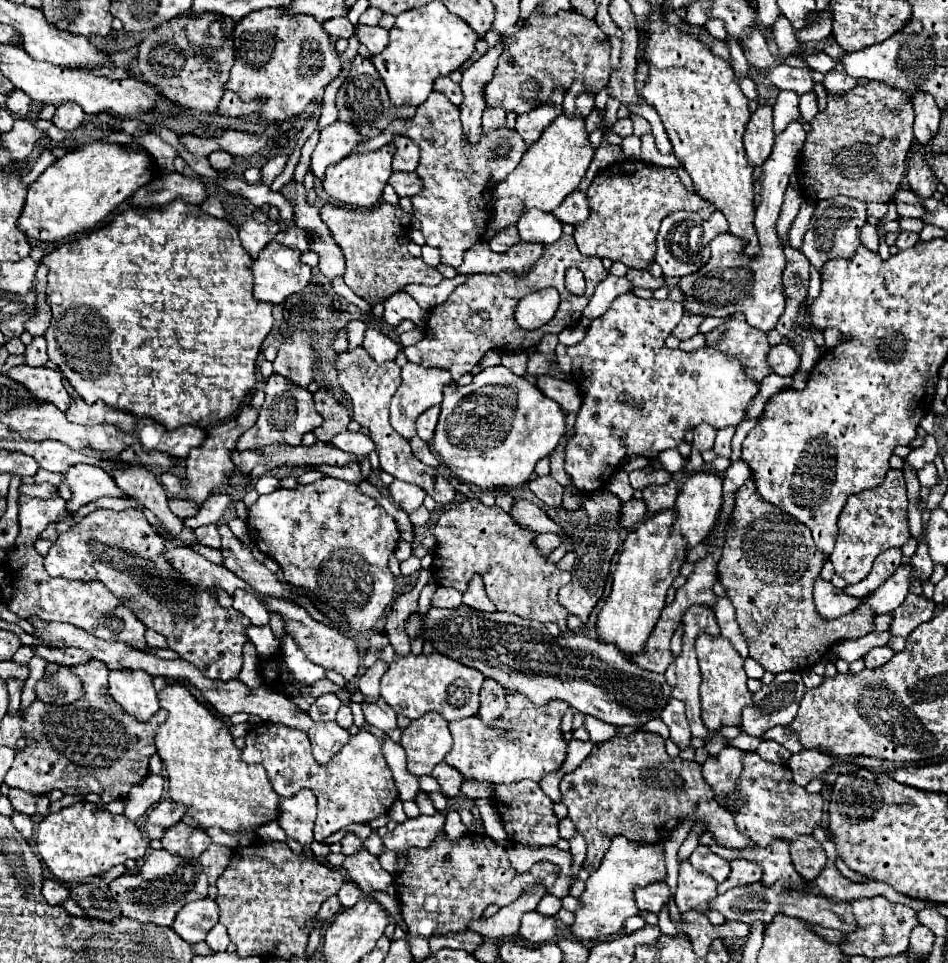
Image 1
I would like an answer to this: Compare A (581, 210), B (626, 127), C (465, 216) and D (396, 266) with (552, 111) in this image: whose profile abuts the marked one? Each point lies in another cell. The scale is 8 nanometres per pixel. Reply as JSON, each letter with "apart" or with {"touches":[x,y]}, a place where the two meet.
{"A":"apart","B":"apart","C":{"touches":[521,137]},"D":"apart"}

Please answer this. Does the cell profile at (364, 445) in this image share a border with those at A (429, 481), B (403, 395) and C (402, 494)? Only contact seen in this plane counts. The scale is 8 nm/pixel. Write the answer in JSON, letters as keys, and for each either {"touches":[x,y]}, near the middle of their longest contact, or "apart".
{"A":{"touches":[374,442]},"B":"apart","C":"apart"}

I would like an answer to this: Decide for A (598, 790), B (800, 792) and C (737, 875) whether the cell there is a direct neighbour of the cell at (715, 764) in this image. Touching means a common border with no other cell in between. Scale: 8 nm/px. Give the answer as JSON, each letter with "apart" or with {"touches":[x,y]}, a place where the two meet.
{"A":{"touches":[710,786]},"B":{"touches":[741,773]},"C":"apart"}

